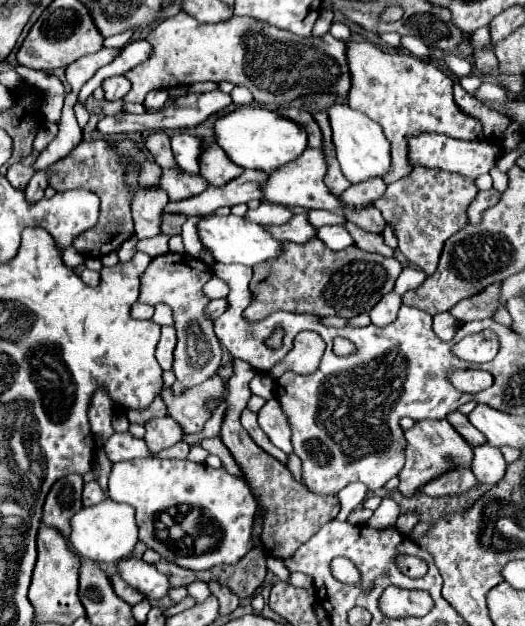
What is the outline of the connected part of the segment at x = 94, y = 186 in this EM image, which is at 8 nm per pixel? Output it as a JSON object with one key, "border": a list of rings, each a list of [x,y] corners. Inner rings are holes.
{"border":[[[120,139],[120,141],[82,141],[78,147],[70,151],[68,157],[60,159],[58,163],[52,165],[52,175],[50,175],[50,187],[56,191],[66,191],[66,189],[88,189],[100,197],[100,219],[96,227],[84,231],[76,241],[74,247],[78,253],[84,257],[104,257],[112,251],[118,251],[124,241],[128,241],[134,235],[134,225],[132,225],[132,213],[130,213],[130,203],[132,203],[132,191],[128,189],[124,177],[126,177],[126,165],[122,159],[128,159],[130,163],[140,167],[138,173],[138,187],[160,187],[162,179],[162,167],[158,167],[154,161],[150,161],[148,151],[138,147],[136,141],[132,139]]]}

